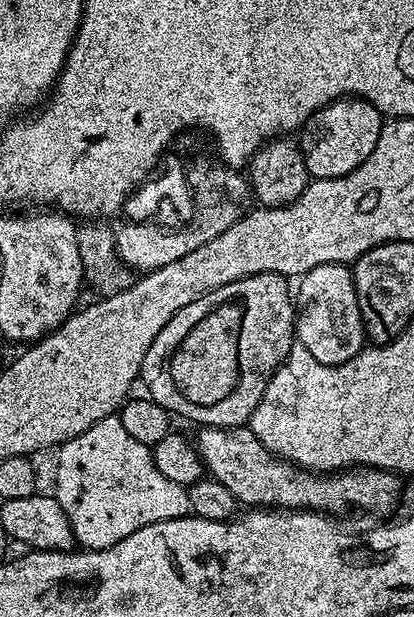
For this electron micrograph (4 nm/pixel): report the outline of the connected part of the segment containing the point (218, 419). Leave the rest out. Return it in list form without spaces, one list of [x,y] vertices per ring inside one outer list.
[[[276,273],[247,275],[238,281],[230,281],[218,289],[198,297],[198,301],[190,301],[190,305],[186,305],[186,309],[178,309],[178,313],[174,313],[174,317],[170,317],[170,321],[166,321],[162,333],[158,333],[158,337],[154,337],[154,345],[150,345],[150,349],[146,349],[146,357],[140,370],[140,379],[142,383],[148,386],[147,398],[152,399],[158,405],[162,405],[173,416],[179,417],[181,415],[182,418],[196,423],[195,425],[206,427],[245,426],[251,420],[254,409],[258,409],[258,401],[262,401],[262,393],[266,393],[266,385],[272,379],[272,374],[280,368],[284,358],[288,356],[294,345],[297,308],[294,306],[293,292],[291,290],[288,292],[288,283],[289,280],[285,276]]]

